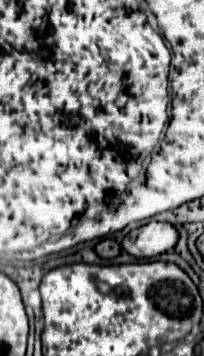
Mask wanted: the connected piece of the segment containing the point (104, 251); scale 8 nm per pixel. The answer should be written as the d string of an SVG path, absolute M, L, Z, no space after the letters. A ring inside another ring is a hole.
M106 238L102 240L98 246L96 246L96 254L100 258L116 258L120 254L120 244L114 240L114 238Z

